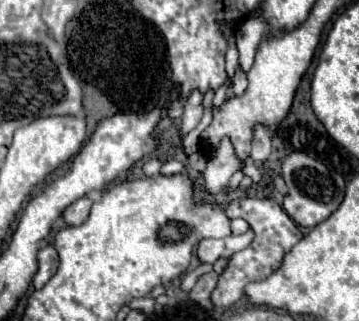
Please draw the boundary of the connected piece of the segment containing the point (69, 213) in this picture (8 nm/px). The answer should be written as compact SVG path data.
M89 197L77 199L75 203L71 203L71 207L65 209L65 213L63 213L63 221L65 221L67 225L71 225L71 227L81 225L81 223L87 219L87 215L89 215L91 205L93 205L93 201L91 201Z

